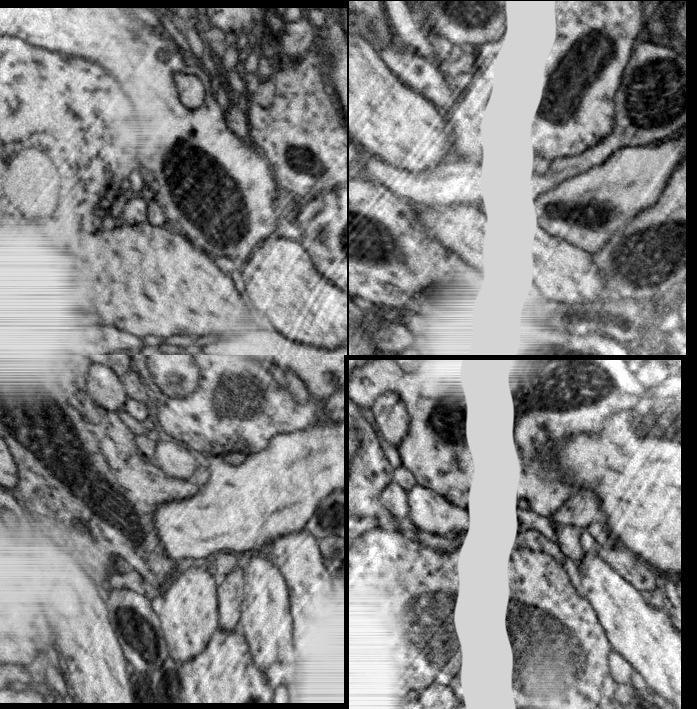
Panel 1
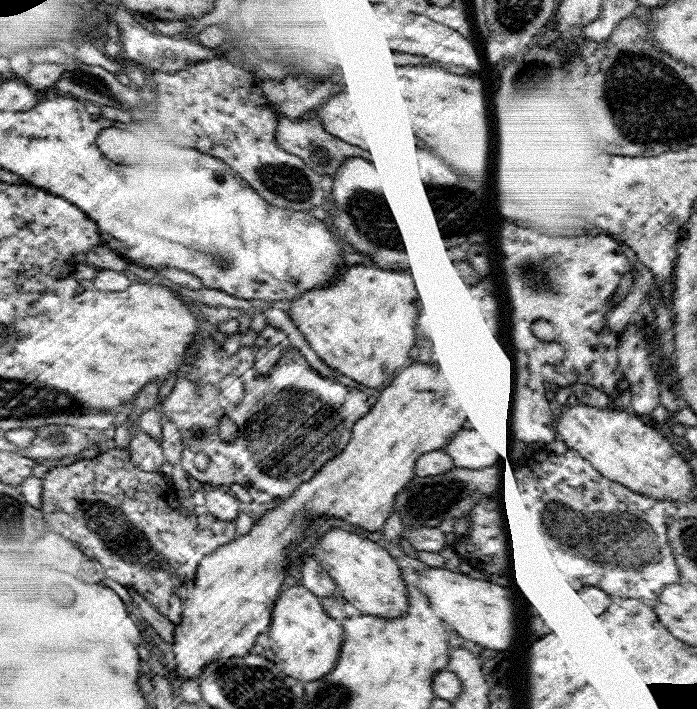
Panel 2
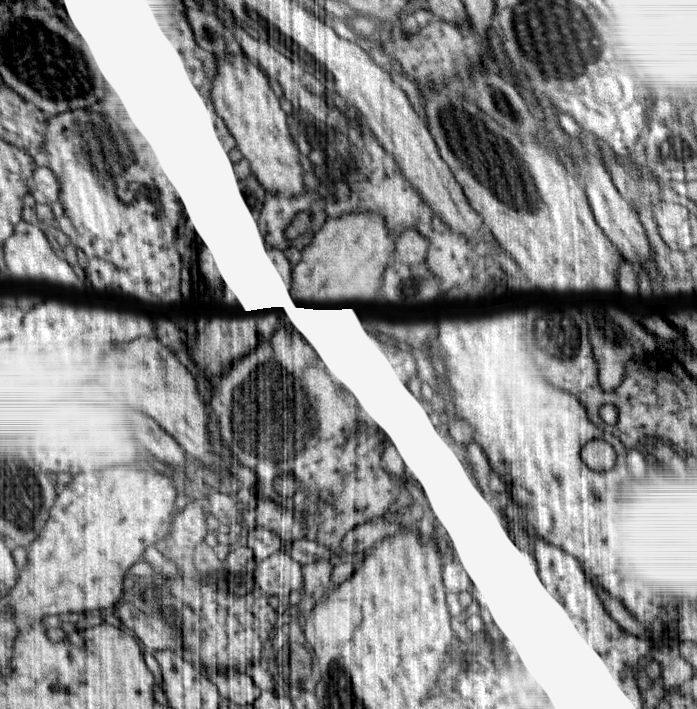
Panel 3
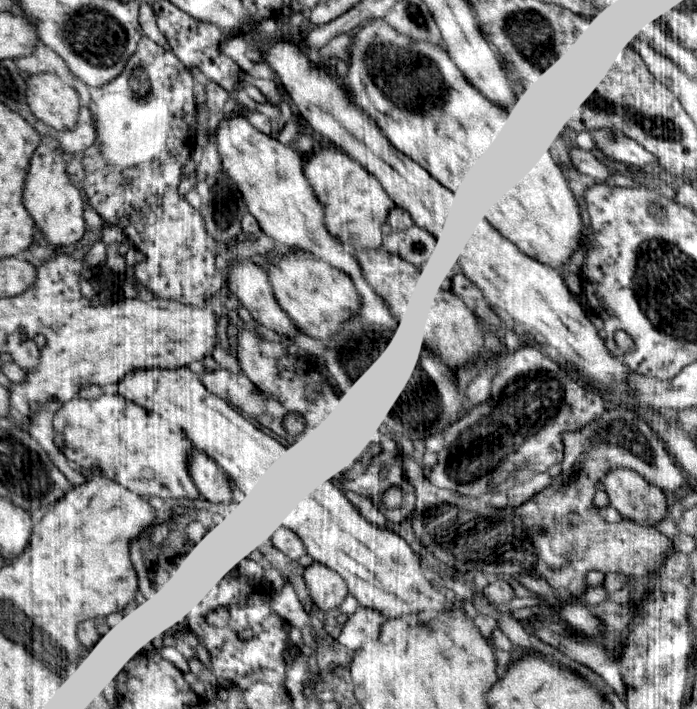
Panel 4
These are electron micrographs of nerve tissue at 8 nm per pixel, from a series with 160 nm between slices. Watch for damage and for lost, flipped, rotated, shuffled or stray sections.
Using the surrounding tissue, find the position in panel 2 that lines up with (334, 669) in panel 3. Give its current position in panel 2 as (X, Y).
(37, 404)

